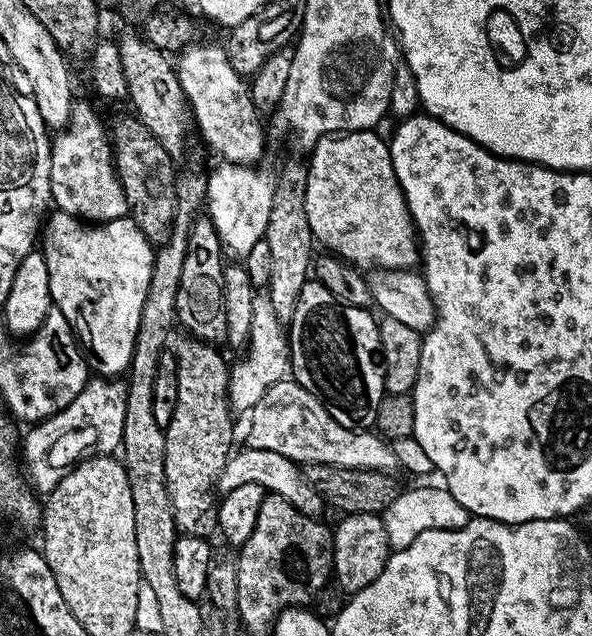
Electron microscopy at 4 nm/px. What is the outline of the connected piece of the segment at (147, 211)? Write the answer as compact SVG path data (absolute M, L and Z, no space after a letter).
M137 118L124 120L115 128L113 126L110 135L115 170L125 190L129 217L144 232L151 245L162 245L170 239L175 216L175 184L178 176L174 174L174 160Z

